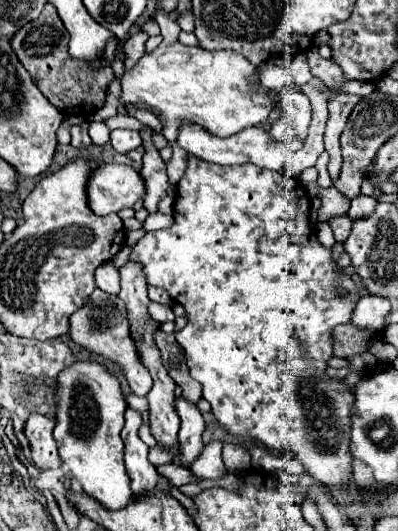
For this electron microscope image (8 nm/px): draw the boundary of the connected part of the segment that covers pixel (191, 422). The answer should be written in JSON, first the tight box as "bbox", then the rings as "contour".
{"bbox":[175,398,205,468],"contour":[[[179,398],[175,402],[175,410],[181,418],[181,426],[179,426],[179,432],[177,432],[177,444],[179,444],[179,452],[181,452],[181,466],[191,468],[191,464],[197,460],[197,456],[201,454],[201,450],[205,446],[203,440],[201,440],[205,422],[203,422],[203,416],[197,410],[197,406],[185,402],[185,398]]]}

